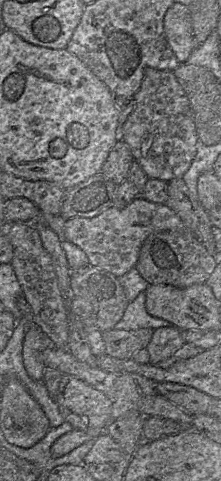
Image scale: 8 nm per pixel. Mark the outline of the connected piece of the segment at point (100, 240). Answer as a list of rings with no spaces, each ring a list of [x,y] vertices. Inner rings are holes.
[[[141,196],[135,198],[129,205],[119,209],[109,207],[93,218],[72,218],[65,222],[65,241],[69,241],[82,249],[92,267],[105,270],[115,277],[120,277],[135,268],[144,241],[158,232],[191,233],[183,221],[166,205],[147,201]]]

